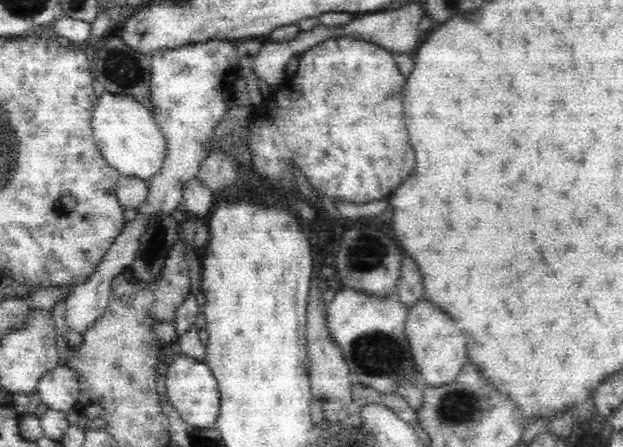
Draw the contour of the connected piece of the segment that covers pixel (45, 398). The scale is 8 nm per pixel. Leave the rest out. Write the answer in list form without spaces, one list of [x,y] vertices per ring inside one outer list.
[[[64,365],[50,369],[35,388],[38,404],[47,410],[68,413],[74,404],[75,382]]]

